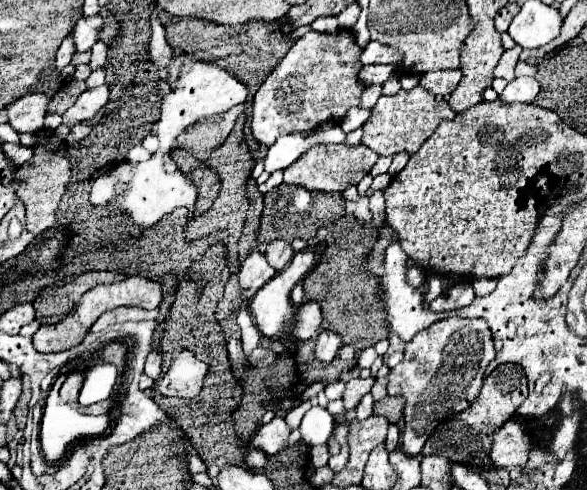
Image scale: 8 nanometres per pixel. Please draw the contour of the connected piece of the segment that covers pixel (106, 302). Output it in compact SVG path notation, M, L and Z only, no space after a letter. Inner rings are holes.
M131 276L131 278L125 278L121 282L115 282L115 284L97 284L95 288L87 290L79 304L73 308L71 314L65 316L65 320L53 324L53 326L47 326L43 324L35 336L33 336L33 346L37 348L37 352L63 352L63 350L69 350L73 346L77 346L89 326L105 312L105 310L111 310L111 308L117 308L117 306L139 306L139 308L145 308L145 310L153 310L159 306L161 302L161 284L159 282L153 282L153 280L147 280L147 278L139 278L139 276Z

